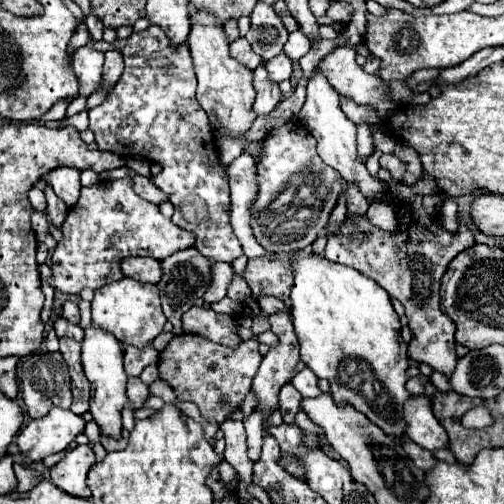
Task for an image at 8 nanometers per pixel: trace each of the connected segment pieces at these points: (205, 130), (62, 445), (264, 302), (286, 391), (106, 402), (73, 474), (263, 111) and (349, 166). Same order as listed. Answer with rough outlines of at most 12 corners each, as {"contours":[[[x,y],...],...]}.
{"contours":[[[150,26],[88,110],[98,150],[158,162],[172,222],[242,256],[188,44]],[[54,406],[16,444],[26,462],[62,452],[86,422]],[[262,296],[258,300],[262,312],[274,312],[274,308],[288,308],[274,296]],[[292,384],[280,392],[280,414],[286,424],[294,422],[302,394]],[[90,324],[82,366],[90,412],[106,436],[122,432],[128,402],[124,352],[114,334]],[[76,446],[54,468],[52,482],[90,498],[92,446]],[[264,64],[254,70],[256,118],[278,106],[282,92],[270,84]],[[318,68],[306,86],[300,124],[318,156],[362,194],[382,190],[354,148],[356,124]]]}

